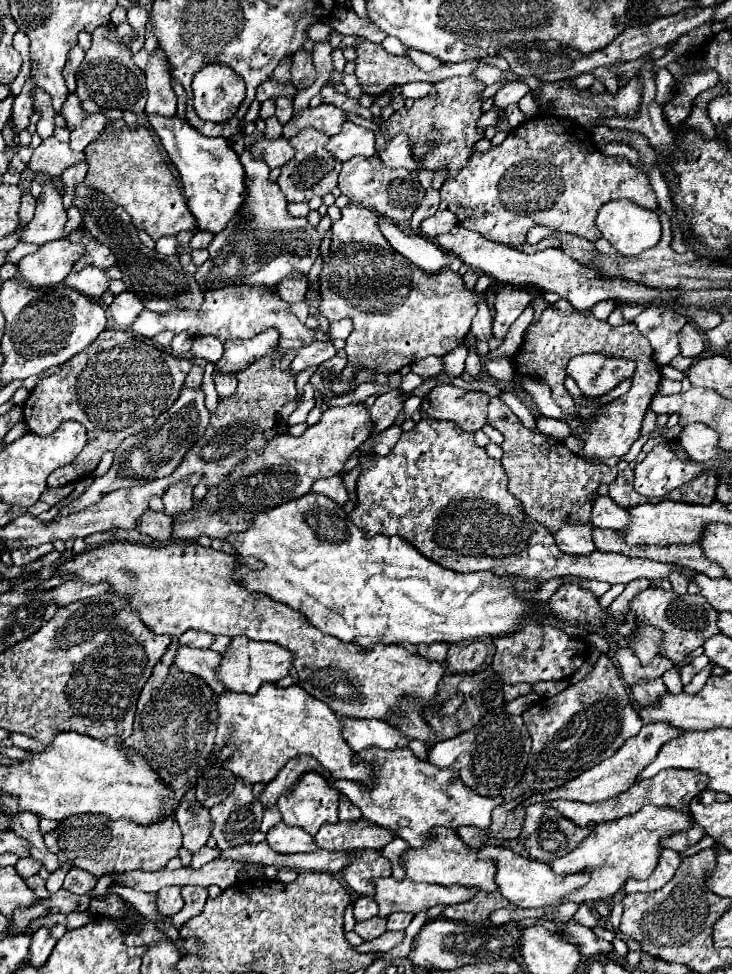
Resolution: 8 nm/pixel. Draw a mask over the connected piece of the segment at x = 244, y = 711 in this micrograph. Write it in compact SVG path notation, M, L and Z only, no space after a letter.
M262 685L256 695L232 691L220 695L216 751L220 753L216 759L220 763L226 757L232 757L224 767L236 777L242 777L244 783L270 783L290 759L312 755L332 773L332 779L348 779L366 787L374 785L374 771L366 761L360 759L352 765L354 751L342 737L342 721L328 705L304 693L300 685L290 685L286 689Z

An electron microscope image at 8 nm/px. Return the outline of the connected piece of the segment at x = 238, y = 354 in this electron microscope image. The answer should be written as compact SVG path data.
M266 329L264 333L248 339L248 341L228 341L224 343L224 355L216 363L216 371L224 375L236 375L240 369L260 361L264 353L276 347L280 333L276 329Z

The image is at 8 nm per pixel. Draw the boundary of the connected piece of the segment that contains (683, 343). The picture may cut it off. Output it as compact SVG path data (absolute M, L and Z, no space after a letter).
M686 323L680 331L680 349L684 357L698 357L706 349L704 339L694 323Z

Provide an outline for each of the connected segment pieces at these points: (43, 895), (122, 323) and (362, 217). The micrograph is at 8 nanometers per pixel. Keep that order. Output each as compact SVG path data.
M32 875L32 877L28 877L26 883L28 883L28 887L30 887L40 899L48 899L48 897L50 897L50 891L46 889L46 881L44 881L40 875Z
M124 291L120 295L114 295L114 301L112 305L108 307L114 323L120 327L120 329L130 329L130 321L134 321L140 313L142 313L144 305L140 305L138 297L130 291Z
M346 207L342 209L340 221L332 225L332 247L330 259L322 267L320 275L320 293L322 293L322 315L332 323L344 317L350 317L354 323L354 331L348 337L344 350L347 360L356 365L356 369L368 369L378 373L396 373L404 365L426 359L430 355L444 357L460 343L464 343L472 317L476 315L476 305L480 301L488 301L496 297L496 285L490 285L484 293L476 293L474 289L466 289L460 273L452 269L444 269L444 273L428 275L422 269L416 269L406 257L396 253L392 245L386 241L378 227L378 213L364 207Z

